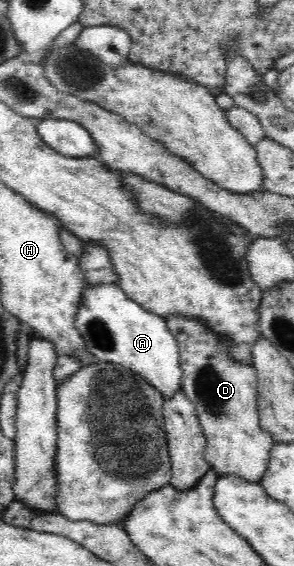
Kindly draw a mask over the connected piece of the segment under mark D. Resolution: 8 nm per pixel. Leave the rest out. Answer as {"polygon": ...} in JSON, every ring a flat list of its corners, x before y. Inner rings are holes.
{"polygon":[[177,312,164,318,179,346,182,390,194,404,206,437,206,461,218,476,234,474,258,483,267,472,274,439,262,428,259,419,254,364,234,359,232,339,214,333,201,318]]}

